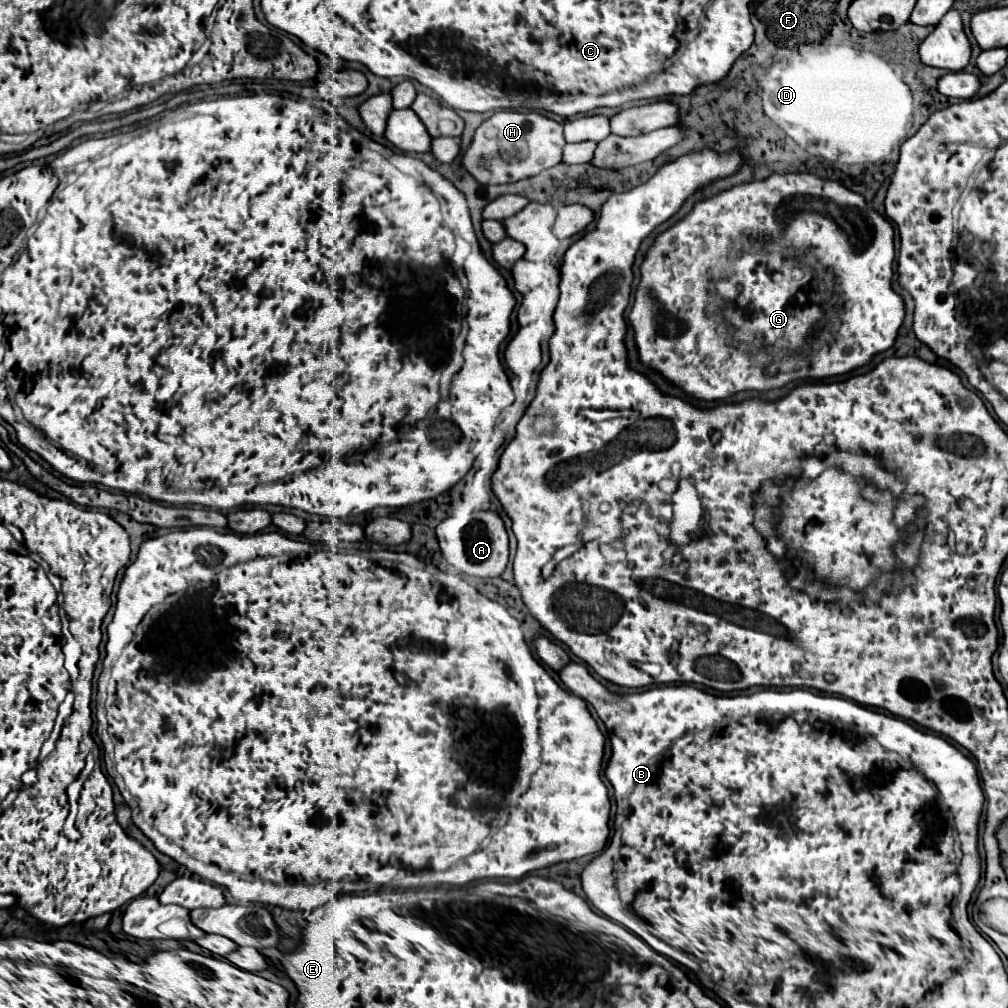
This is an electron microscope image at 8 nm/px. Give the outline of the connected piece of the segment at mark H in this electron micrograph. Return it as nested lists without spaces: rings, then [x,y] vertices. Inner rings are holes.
[[[500,110],[476,130],[464,154],[464,166],[480,184],[518,182],[562,162],[564,144],[564,126],[560,122],[532,110]]]

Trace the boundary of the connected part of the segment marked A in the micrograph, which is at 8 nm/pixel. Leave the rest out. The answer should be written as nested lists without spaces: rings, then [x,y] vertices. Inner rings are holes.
[[[474,510],[470,514],[448,516],[436,526],[436,536],[448,564],[468,576],[494,578],[500,576],[508,564],[508,532],[500,514],[494,510]]]

